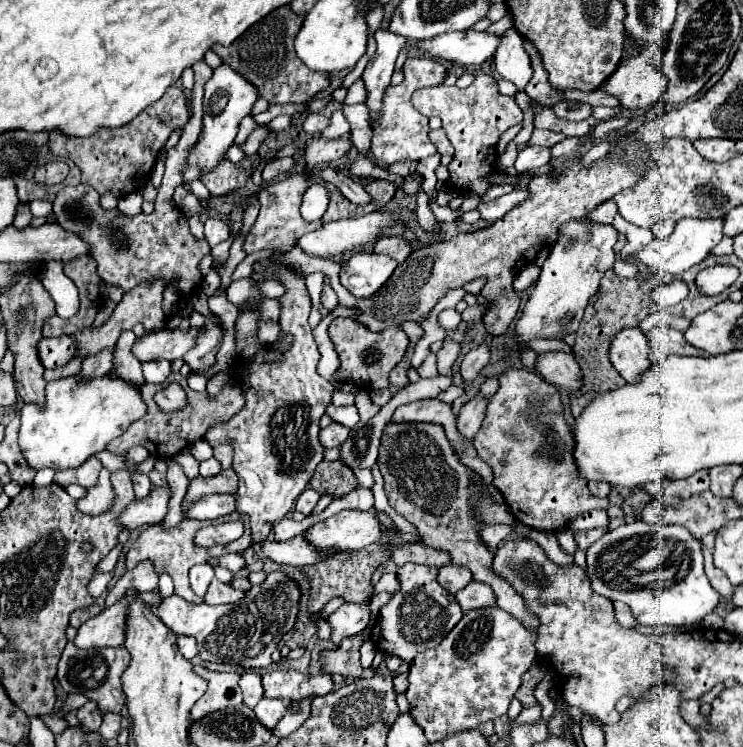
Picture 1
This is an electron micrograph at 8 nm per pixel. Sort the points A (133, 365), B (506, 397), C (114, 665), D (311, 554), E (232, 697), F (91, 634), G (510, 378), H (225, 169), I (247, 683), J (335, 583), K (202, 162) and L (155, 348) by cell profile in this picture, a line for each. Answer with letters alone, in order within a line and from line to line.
A
B G
C
D
E
F
H
I
J
K
L

